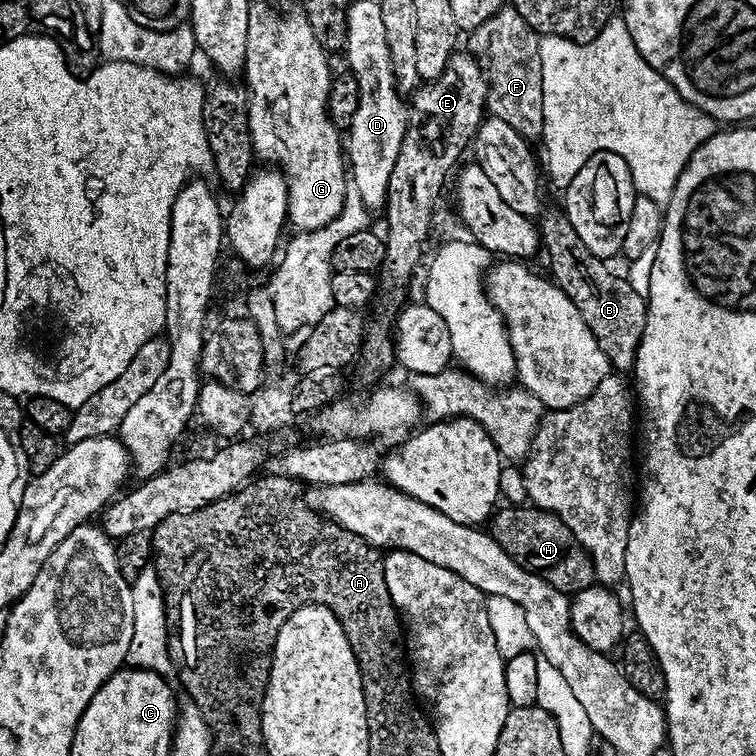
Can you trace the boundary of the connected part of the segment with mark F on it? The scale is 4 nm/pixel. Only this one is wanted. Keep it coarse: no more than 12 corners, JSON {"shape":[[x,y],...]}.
{"shape":[[511,6],[474,29],[488,116],[545,135],[540,33]]}

